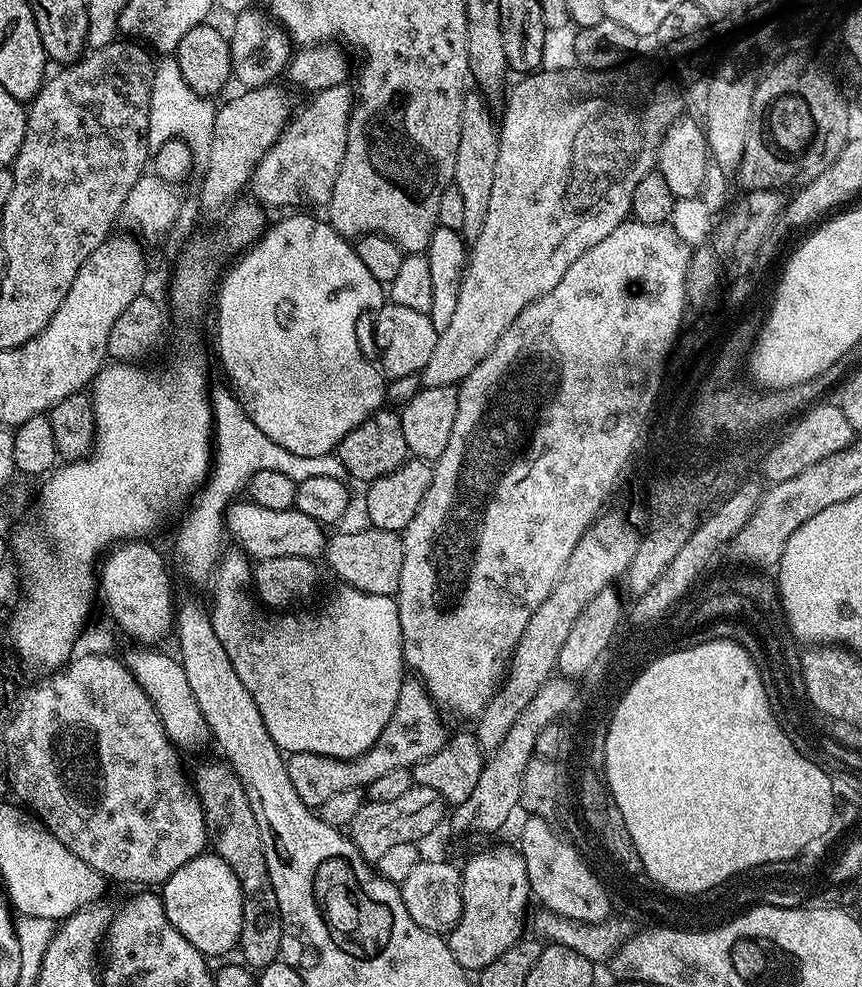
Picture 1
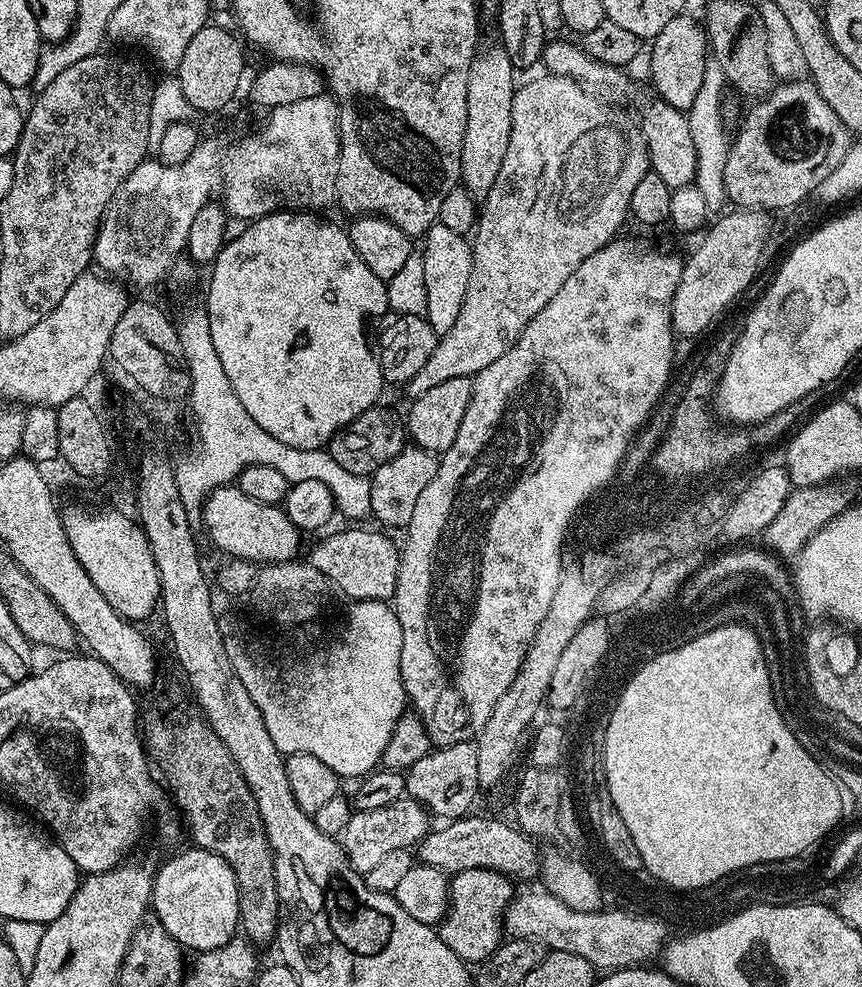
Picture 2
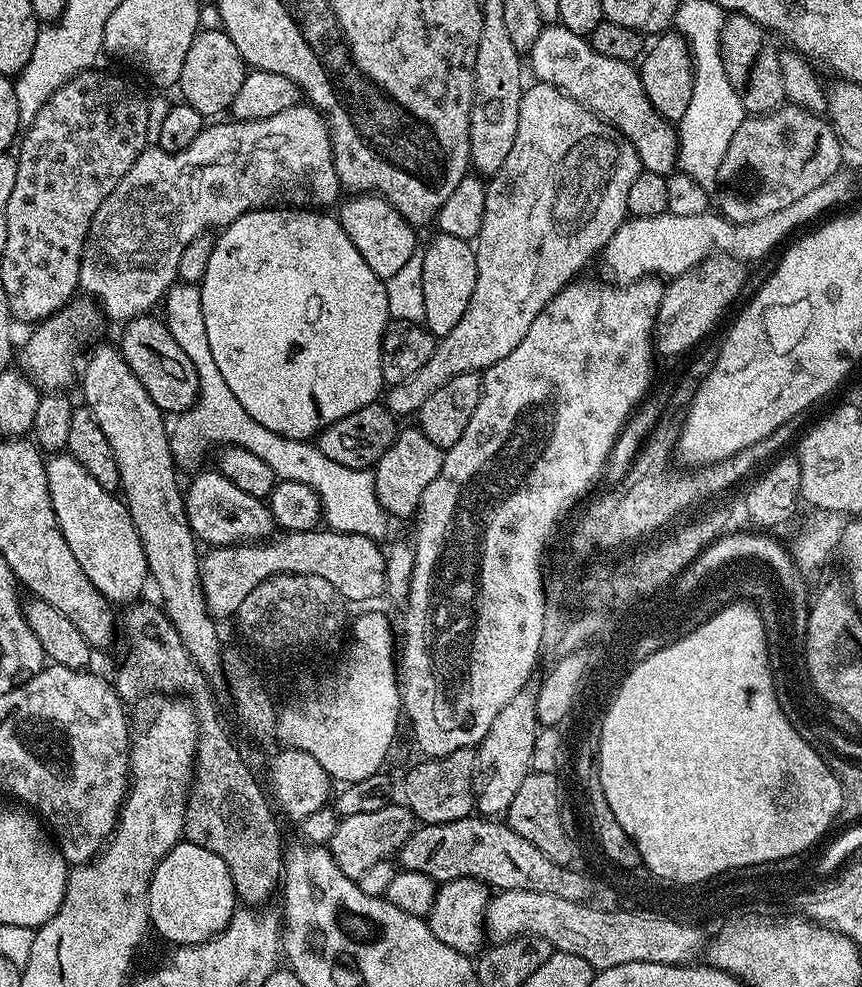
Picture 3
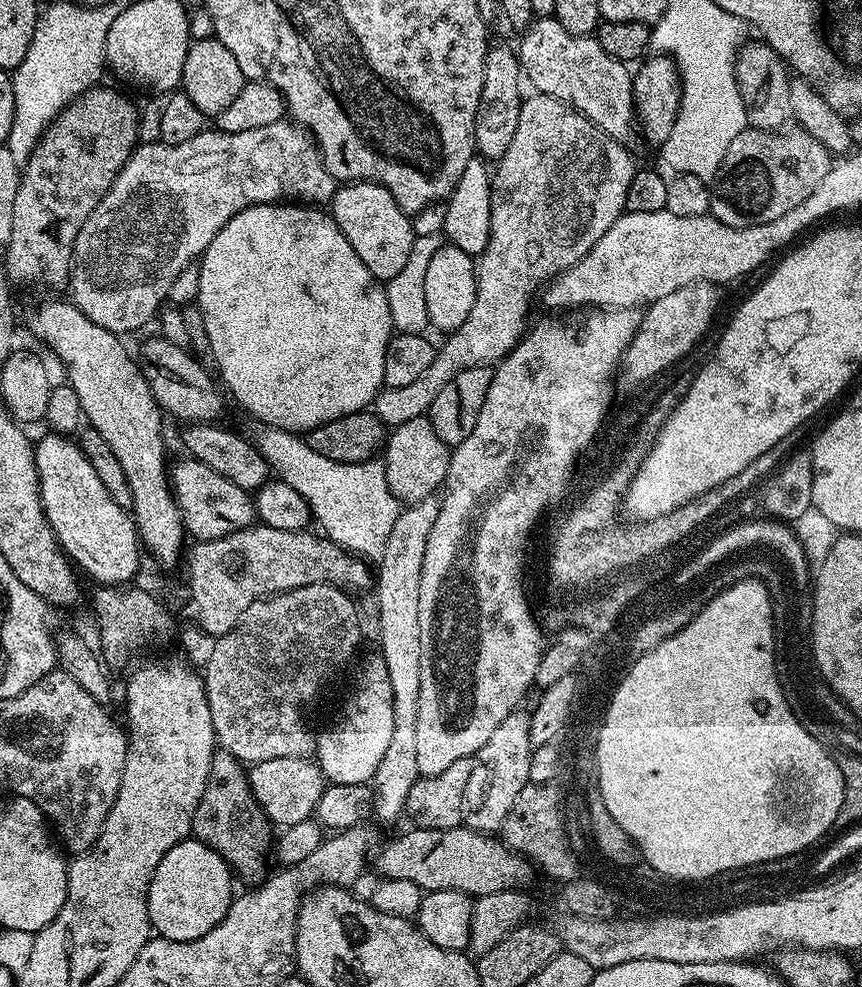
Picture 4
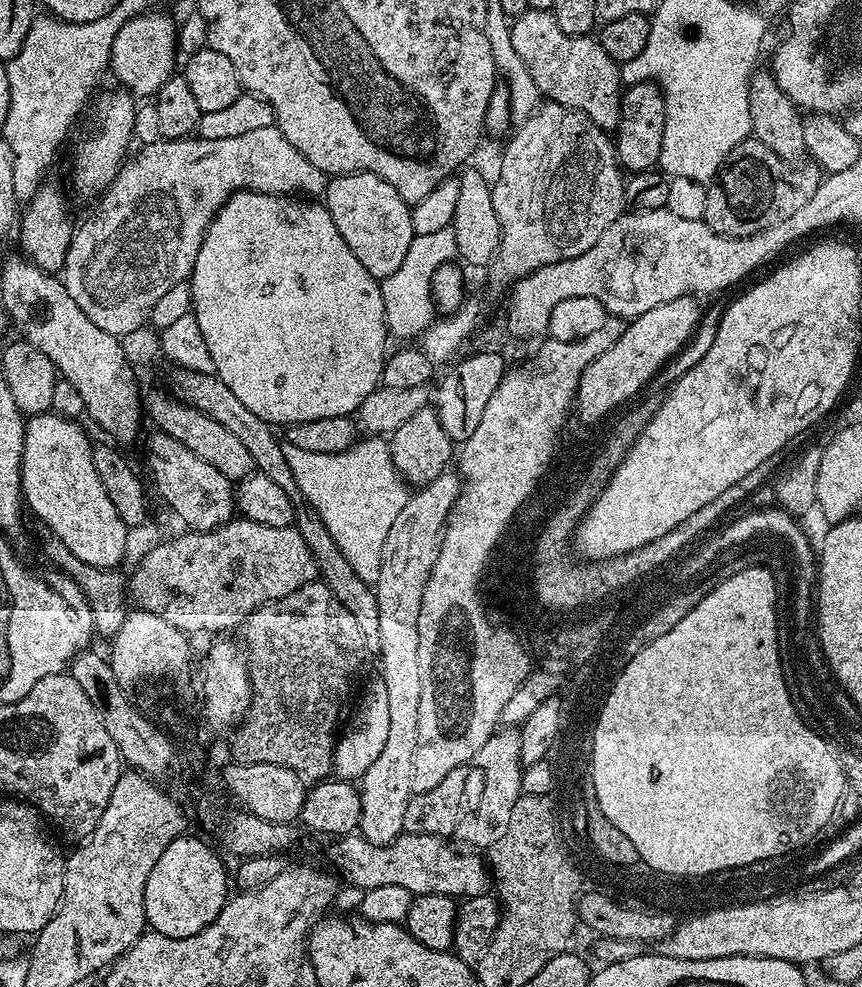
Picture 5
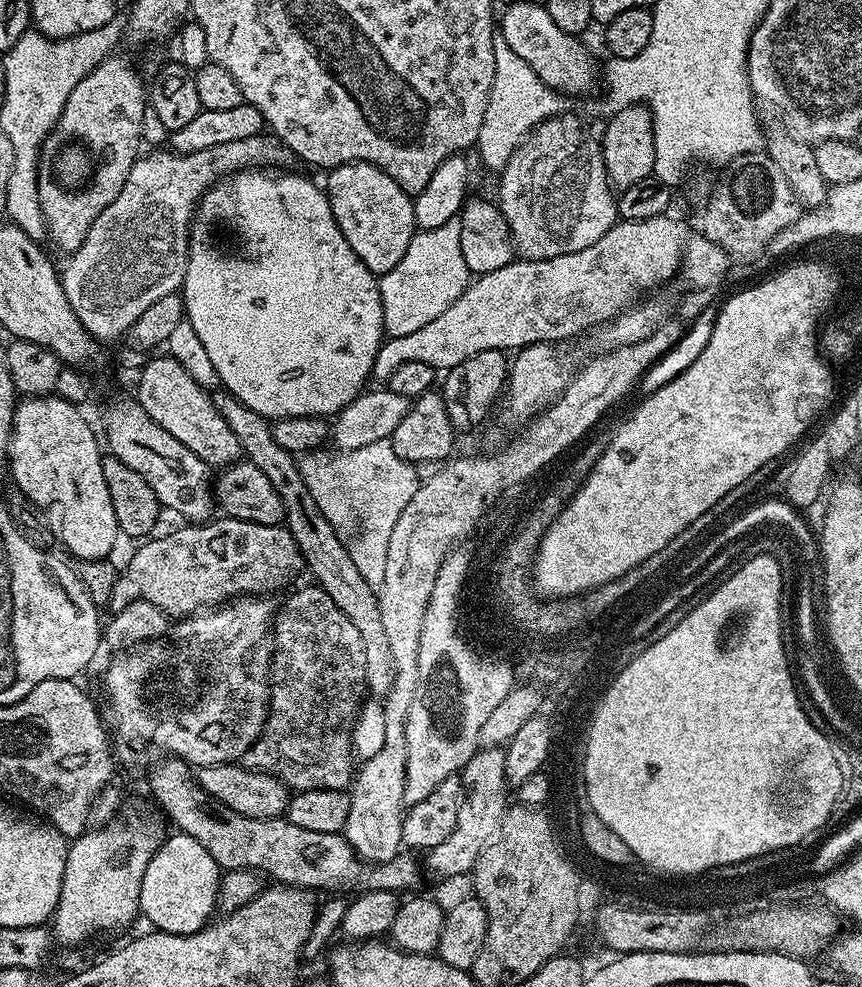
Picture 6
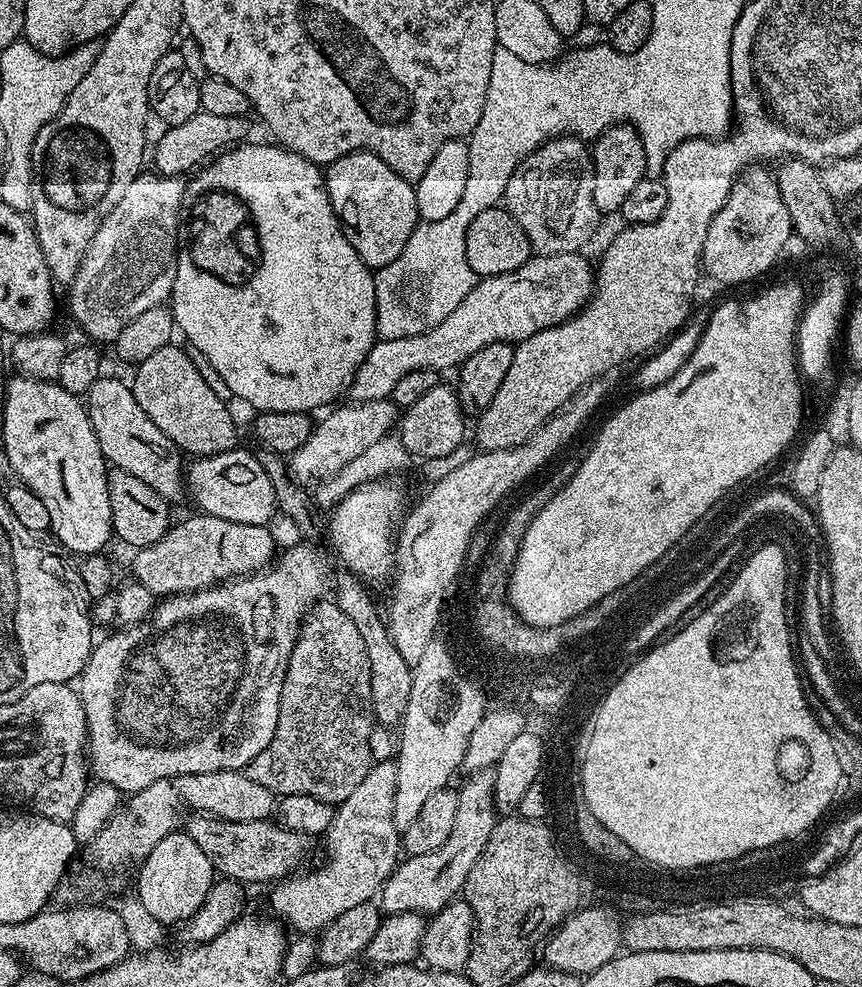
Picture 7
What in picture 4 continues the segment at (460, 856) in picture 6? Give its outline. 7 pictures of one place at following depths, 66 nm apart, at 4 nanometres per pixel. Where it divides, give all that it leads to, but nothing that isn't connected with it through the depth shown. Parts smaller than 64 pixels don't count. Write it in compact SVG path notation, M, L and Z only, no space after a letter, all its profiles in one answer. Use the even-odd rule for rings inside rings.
M527 711L512 712L490 734L486 746L472 760L470 782L466 782L463 823L475 832L496 834L503 829L510 806L530 783L530 762L534 745L530 742L531 715Z

